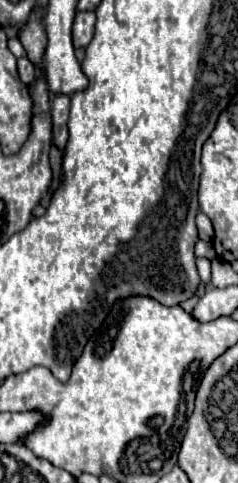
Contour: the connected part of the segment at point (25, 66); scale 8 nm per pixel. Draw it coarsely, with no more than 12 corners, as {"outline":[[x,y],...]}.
{"outline":[[19,58],[19,76],[25,84],[35,80],[35,66],[29,58]]}

